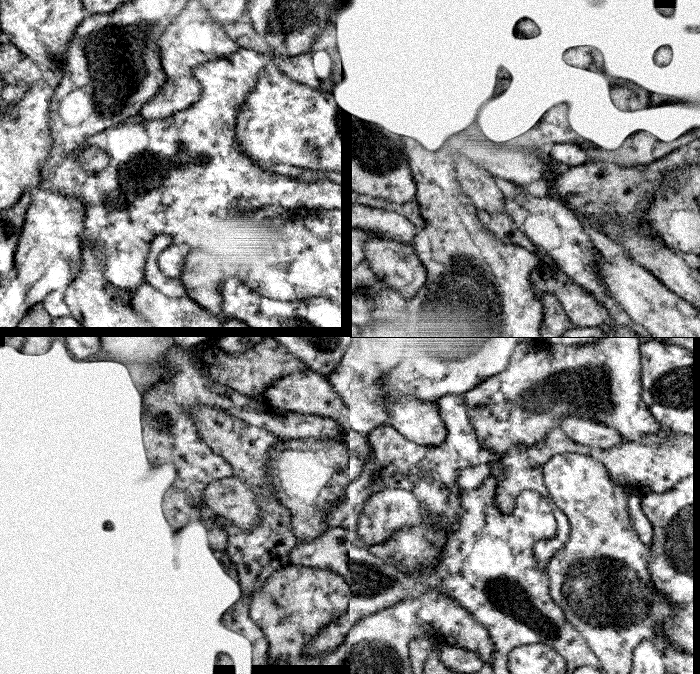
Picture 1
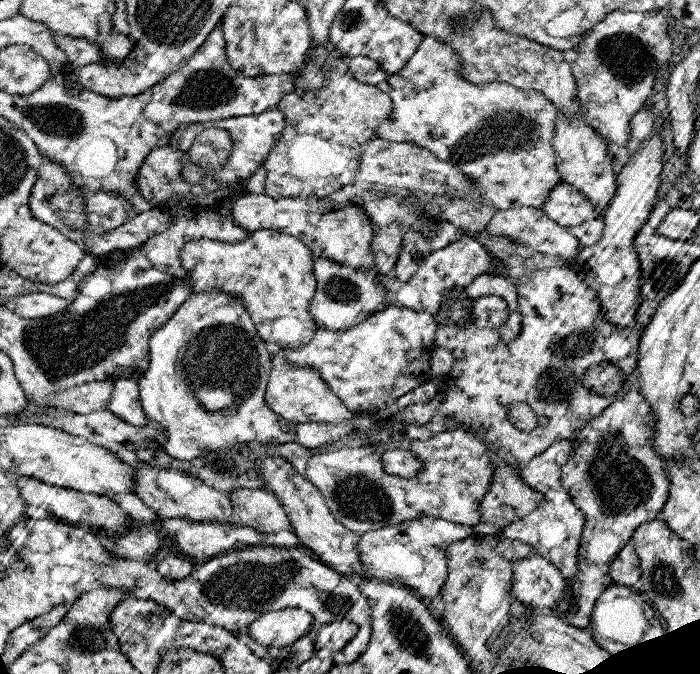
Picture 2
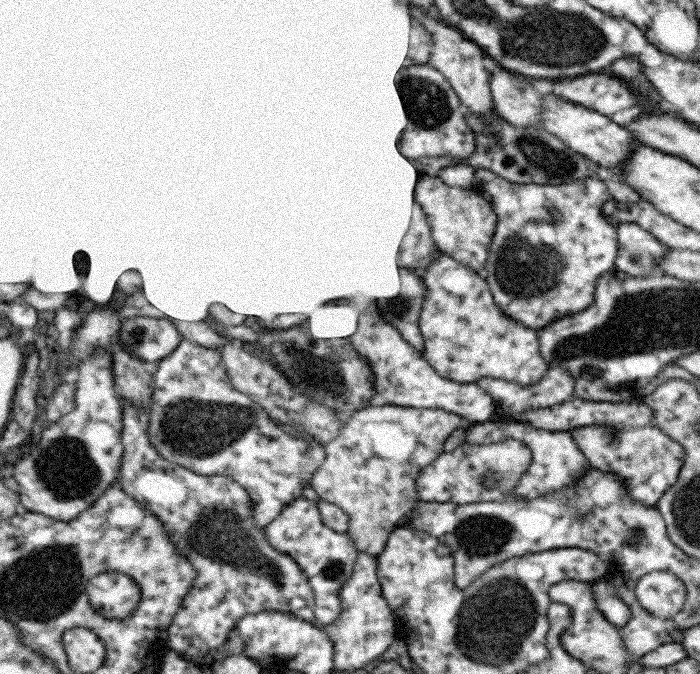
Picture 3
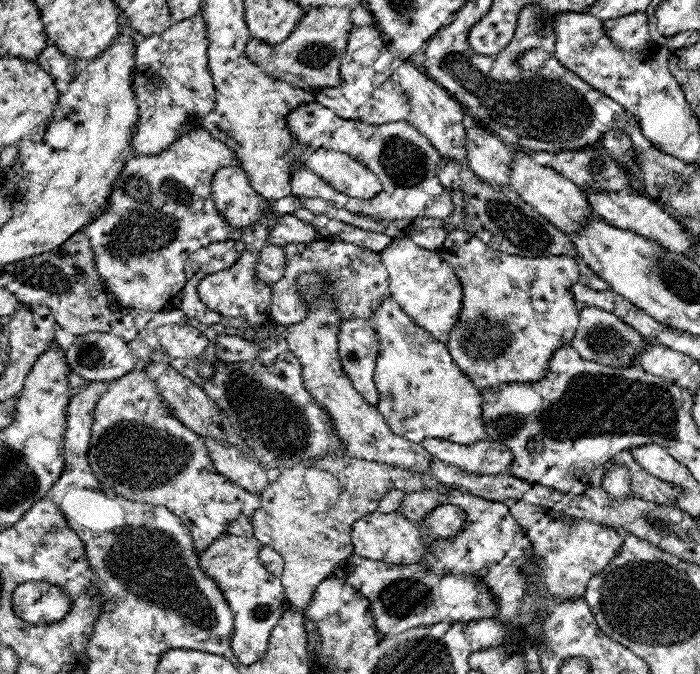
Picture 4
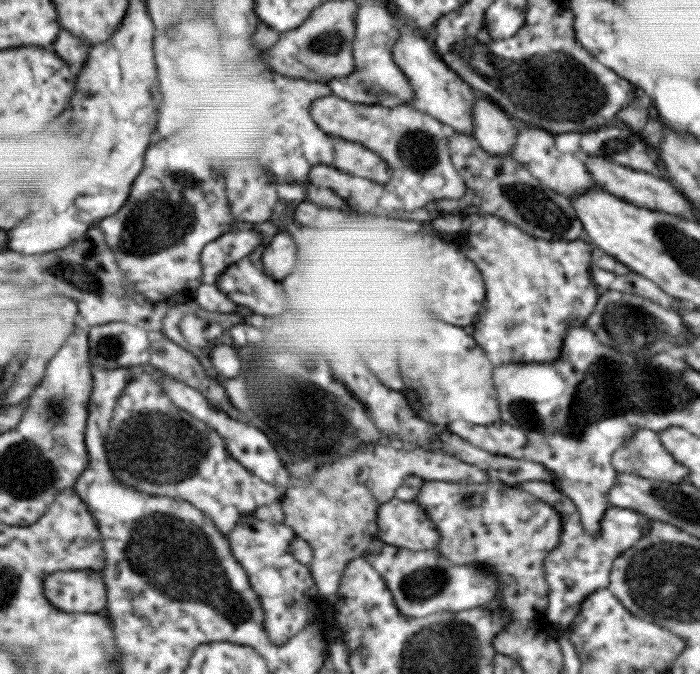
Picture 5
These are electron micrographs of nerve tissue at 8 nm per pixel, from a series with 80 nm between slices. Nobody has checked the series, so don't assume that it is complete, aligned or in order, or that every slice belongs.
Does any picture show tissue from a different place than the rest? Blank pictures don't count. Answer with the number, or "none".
none

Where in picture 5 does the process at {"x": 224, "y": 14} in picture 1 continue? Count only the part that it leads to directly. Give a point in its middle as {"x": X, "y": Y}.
{"x": 283, "y": 5}

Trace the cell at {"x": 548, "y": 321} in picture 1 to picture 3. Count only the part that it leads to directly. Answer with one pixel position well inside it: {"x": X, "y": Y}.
{"x": 640, "y": 251}

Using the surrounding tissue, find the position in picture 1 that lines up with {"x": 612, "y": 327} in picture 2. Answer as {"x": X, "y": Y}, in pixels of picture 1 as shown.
{"x": 69, "y": 205}

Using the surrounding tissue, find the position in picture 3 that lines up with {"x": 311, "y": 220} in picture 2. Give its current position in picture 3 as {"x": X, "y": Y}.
{"x": 409, "y": 383}

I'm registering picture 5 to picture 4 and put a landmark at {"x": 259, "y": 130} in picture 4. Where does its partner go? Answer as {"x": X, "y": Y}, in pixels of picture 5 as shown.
{"x": 271, "y": 119}

